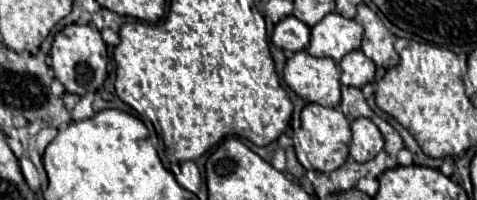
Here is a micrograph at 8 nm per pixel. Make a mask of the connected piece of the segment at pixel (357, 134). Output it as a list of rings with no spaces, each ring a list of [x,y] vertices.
[[[359,118],[351,124],[351,130],[353,130],[353,140],[349,144],[349,154],[353,156],[353,160],[357,162],[373,160],[383,148],[383,136],[379,128],[371,120]]]

